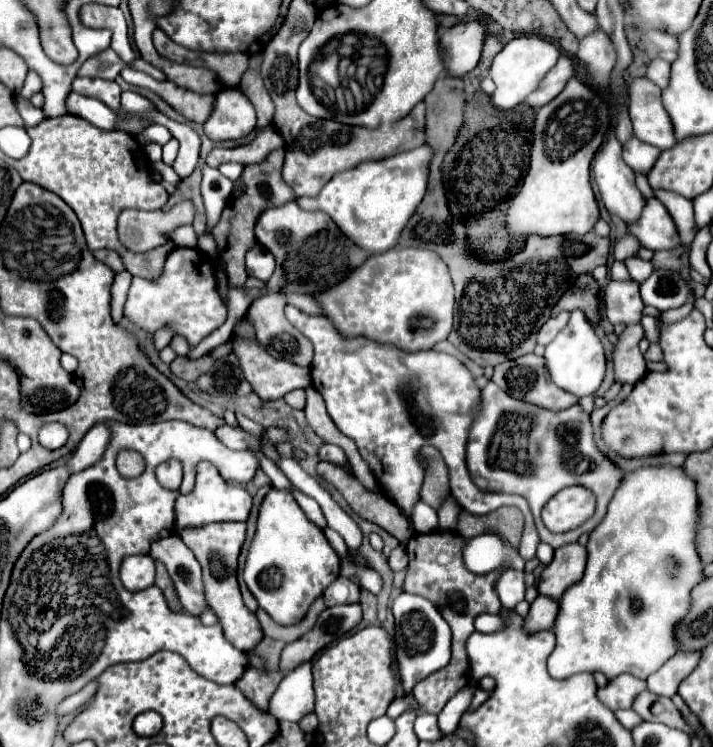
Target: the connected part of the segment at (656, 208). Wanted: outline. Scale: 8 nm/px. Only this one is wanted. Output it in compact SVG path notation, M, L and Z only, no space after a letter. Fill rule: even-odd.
M651 198L643 208L641 220L629 226L629 232L639 238L639 242L649 250L675 250L681 246L677 226L673 218L667 214L665 206Z

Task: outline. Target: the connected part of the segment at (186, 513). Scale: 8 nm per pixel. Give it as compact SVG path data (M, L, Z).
M201 462L199 472L197 472L197 484L193 492L181 494L175 502L175 528L185 528L185 526L205 526L211 522L225 522L225 520L247 520L249 512L253 506L253 496L241 488L241 486L231 486L227 484L215 466Z

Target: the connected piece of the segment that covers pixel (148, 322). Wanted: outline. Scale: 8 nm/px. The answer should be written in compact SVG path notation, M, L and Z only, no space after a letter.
M175 248L167 256L165 270L157 280L133 277L125 316L149 332L155 332L161 326L173 326L173 330L185 336L191 346L197 346L227 320L227 308L217 294L215 270L205 262L203 254L193 248Z

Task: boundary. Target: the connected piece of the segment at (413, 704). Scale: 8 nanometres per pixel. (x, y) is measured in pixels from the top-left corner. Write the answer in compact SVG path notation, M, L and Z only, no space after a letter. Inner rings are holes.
M397 696L397 698L391 702L391 706L389 706L389 710L387 710L387 716L395 720L399 714L403 714L403 712L409 710L409 708L419 710L417 700L415 700L413 696Z

